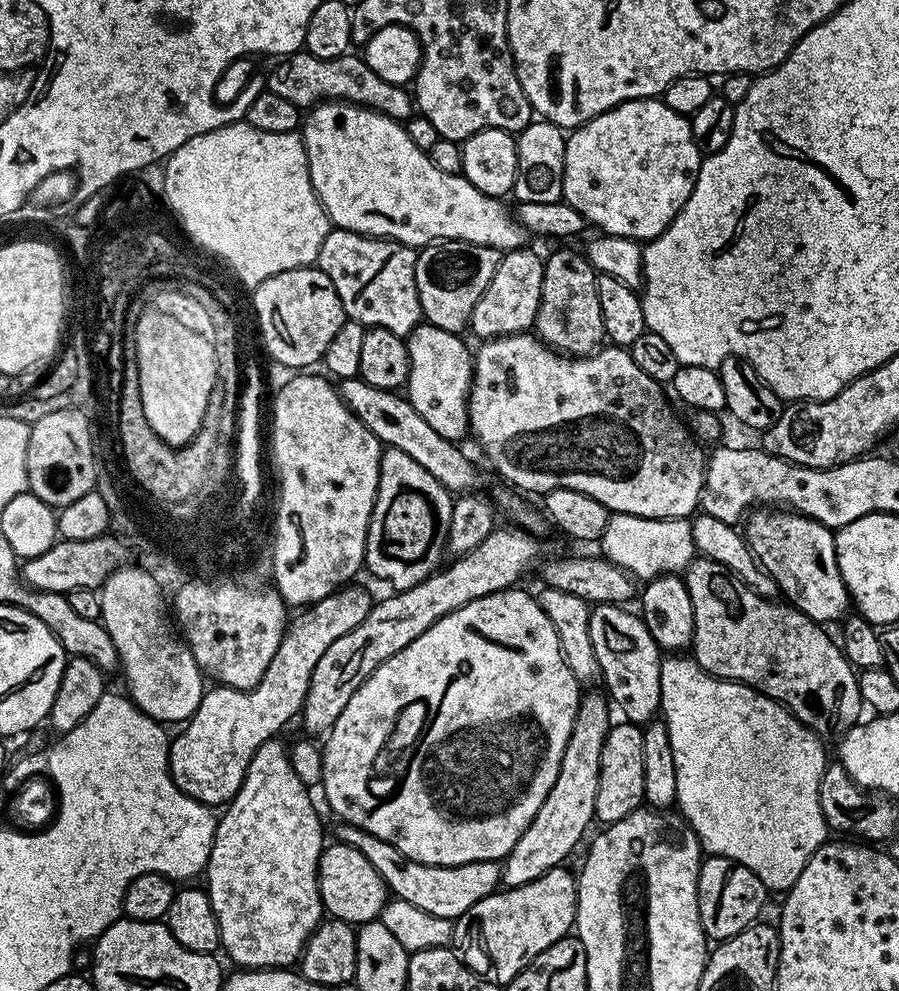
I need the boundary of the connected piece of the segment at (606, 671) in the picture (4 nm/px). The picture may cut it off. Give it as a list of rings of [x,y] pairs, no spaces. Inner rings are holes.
[[[598,604],[589,611],[588,625],[590,626],[590,646],[594,646],[594,658],[598,669],[599,679],[604,679],[602,685],[609,701],[621,712],[623,719],[630,724],[646,725],[657,719],[660,712],[660,679],[662,670],[660,662],[662,649],[650,638],[650,630],[646,630],[644,621],[635,611],[618,604]]]

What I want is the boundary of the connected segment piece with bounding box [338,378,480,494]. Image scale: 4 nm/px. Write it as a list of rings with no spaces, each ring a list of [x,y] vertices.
[[[341,380],[338,384],[340,397],[346,402],[346,406],[374,434],[379,438],[381,445],[402,450],[402,454],[410,454],[418,466],[430,470],[442,486],[446,486],[453,494],[464,494],[469,490],[476,490],[480,484],[480,472],[476,464],[453,441],[442,438],[438,430],[433,430],[426,418],[414,410],[414,406],[408,401],[407,395],[399,391],[378,390],[378,386],[370,386],[365,380]]]

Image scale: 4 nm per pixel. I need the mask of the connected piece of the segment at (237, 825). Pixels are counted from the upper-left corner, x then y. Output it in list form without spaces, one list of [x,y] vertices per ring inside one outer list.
[[[273,738],[266,741],[265,744],[258,746],[253,760],[249,764],[248,772],[245,774],[241,788],[237,790],[236,796],[229,801],[223,809],[222,815],[216,821],[216,833],[214,842],[210,850],[206,877],[206,891],[210,902],[214,906],[214,914],[218,918],[220,927],[220,948],[228,951],[230,959],[244,970],[288,970],[299,961],[304,952],[306,942],[312,937],[312,932],[325,919],[324,903],[318,890],[318,866],[320,865],[320,856],[324,853],[326,839],[324,840],[324,824],[320,821],[320,816],[316,813],[316,808],[312,805],[312,796],[309,785],[304,784],[294,774],[294,766],[288,757],[288,748],[286,744],[280,741],[280,738]]]

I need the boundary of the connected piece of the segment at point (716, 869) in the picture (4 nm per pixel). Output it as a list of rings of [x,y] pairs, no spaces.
[[[708,856],[701,863],[698,874],[698,914],[705,937],[712,942],[729,940],[734,934],[757,923],[767,896],[770,896],[769,889],[754,870],[735,864],[730,858]]]

